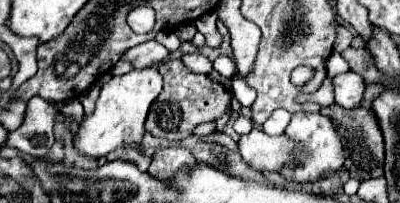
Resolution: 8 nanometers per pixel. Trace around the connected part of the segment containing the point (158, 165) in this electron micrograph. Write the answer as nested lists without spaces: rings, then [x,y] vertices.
[[[161,147],[153,155],[149,175],[157,179],[159,183],[167,185],[171,177],[175,177],[175,173],[183,167],[189,167],[189,169],[195,167],[195,157],[191,155],[191,151],[181,149],[181,147]]]

